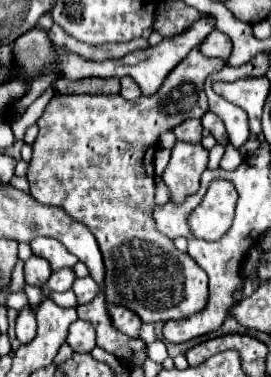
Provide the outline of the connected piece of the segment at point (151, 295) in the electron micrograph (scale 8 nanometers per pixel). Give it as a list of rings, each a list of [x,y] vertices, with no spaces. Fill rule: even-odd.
[[[192,48],[188,52],[188,56],[174,68],[174,72],[170,72],[162,84],[162,88],[154,94],[154,96],[140,96],[138,100],[124,100],[120,94],[112,94],[112,96],[94,96],[94,94],[88,94],[88,96],[66,96],[66,94],[56,94],[50,98],[48,106],[44,108],[44,114],[42,118],[36,122],[40,126],[36,141],[32,146],[32,162],[30,162],[30,168],[28,168],[28,182],[30,182],[30,194],[40,202],[40,204],[46,204],[46,206],[58,206],[62,208],[70,218],[82,222],[92,234],[94,238],[98,240],[98,246],[100,246],[100,252],[104,256],[104,268],[106,268],[106,276],[104,276],[104,296],[106,296],[106,302],[108,304],[120,304],[132,312],[136,312],[136,316],[142,320],[142,322],[166,322],[166,320],[172,320],[172,318],[186,318],[194,312],[200,312],[204,306],[206,306],[206,300],[208,300],[208,294],[206,294],[206,272],[184,252],[178,252],[172,244],[172,240],[164,234],[160,234],[156,228],[154,228],[154,220],[152,220],[152,210],[154,210],[154,192],[156,192],[156,184],[154,184],[154,154],[156,154],[156,148],[158,148],[158,136],[164,132],[164,130],[172,130],[174,126],[178,126],[180,122],[188,120],[188,118],[202,118],[206,112],[208,112],[208,100],[206,100],[206,94],[204,94],[204,80],[216,72],[224,68],[224,60],[218,60],[218,58],[208,58],[204,56],[198,48]]]

